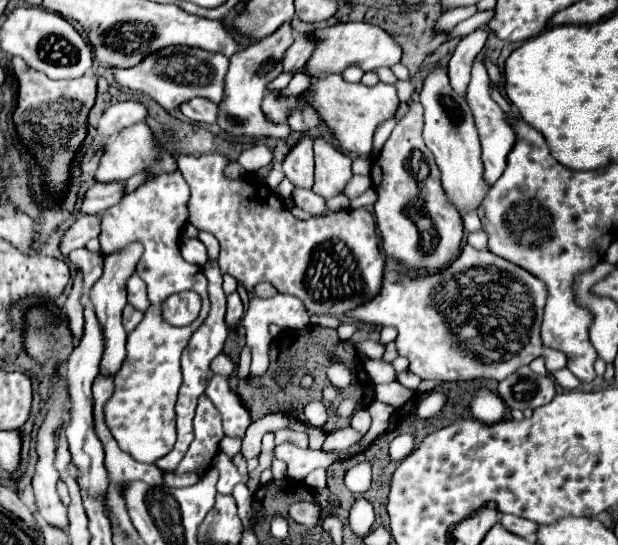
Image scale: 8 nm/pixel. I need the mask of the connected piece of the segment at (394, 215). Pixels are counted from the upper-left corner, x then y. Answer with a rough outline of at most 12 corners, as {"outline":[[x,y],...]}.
{"outline":[[420,102],[372,182],[386,256],[438,272],[464,228],[422,140]]}

